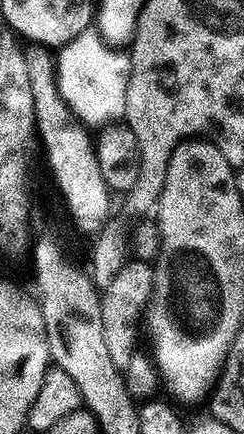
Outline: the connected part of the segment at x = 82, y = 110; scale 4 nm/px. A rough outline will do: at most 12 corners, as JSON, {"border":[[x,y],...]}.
{"border":[[97,29],[57,51],[60,96],[80,123],[125,115],[130,55]]}

